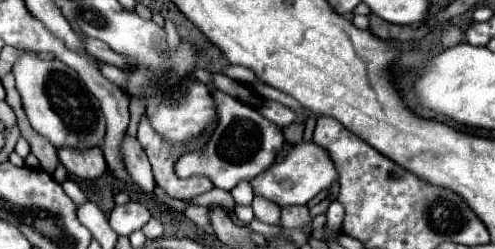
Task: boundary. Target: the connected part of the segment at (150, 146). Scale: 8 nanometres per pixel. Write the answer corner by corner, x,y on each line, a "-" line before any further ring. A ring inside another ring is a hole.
144,114
140,116
136,138
142,144
144,152
148,154
156,182
168,192
168,196
186,200
188,194
204,194
214,188
212,182
204,176
192,176
192,178
182,180
174,174
174,164
182,154
180,144
172,146
172,144
164,142
164,136
160,136
156,130
152,130
152,126
148,124
148,118

